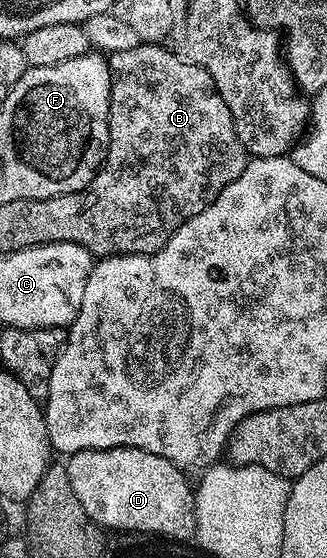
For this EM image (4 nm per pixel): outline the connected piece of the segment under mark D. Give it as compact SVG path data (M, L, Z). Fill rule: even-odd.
M130 446L84 450L68 455L64 467L83 512L106 531L140 527L164 530L167 539L181 540L196 520L195 490L185 479L186 471L171 460L163 460L163 456Z

